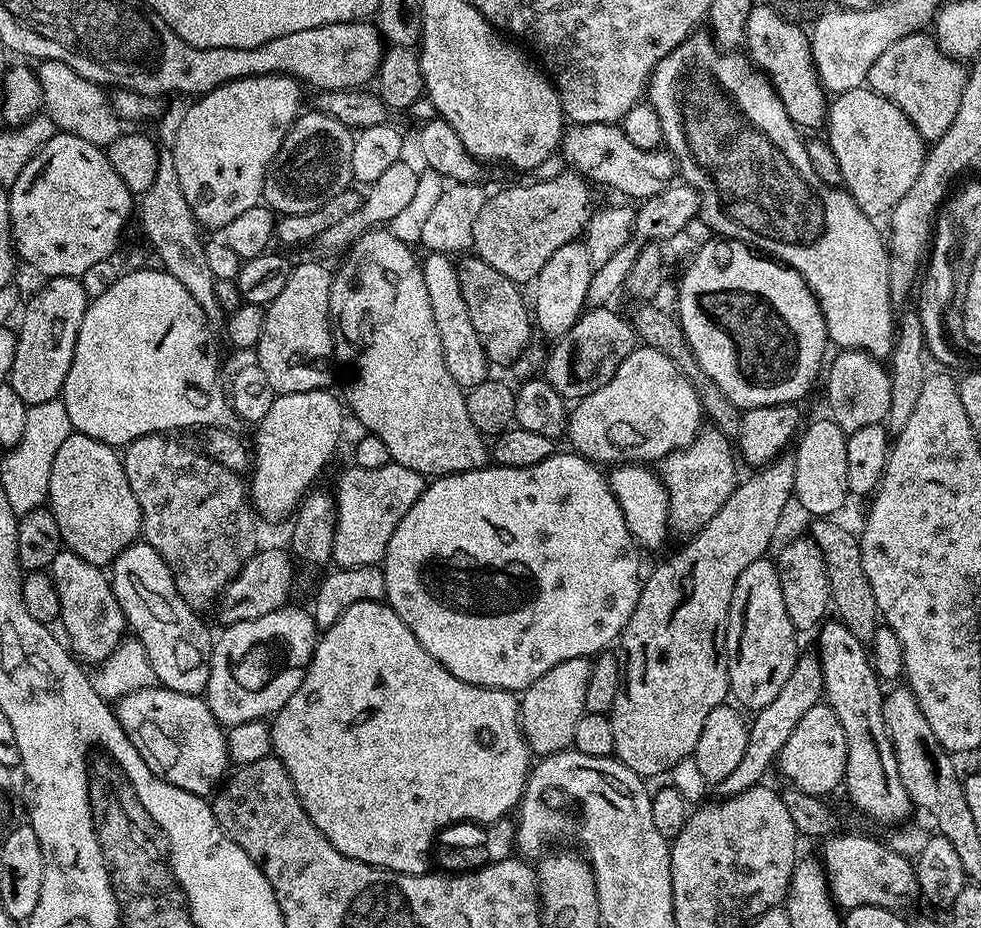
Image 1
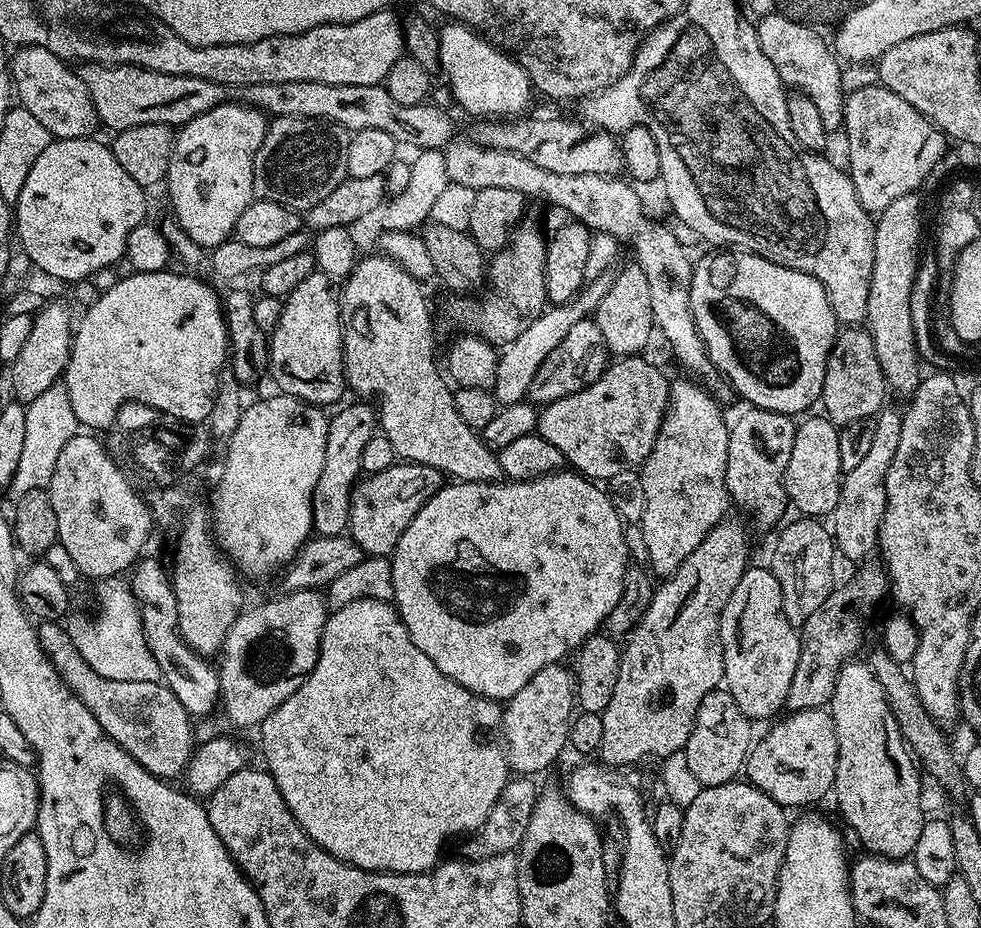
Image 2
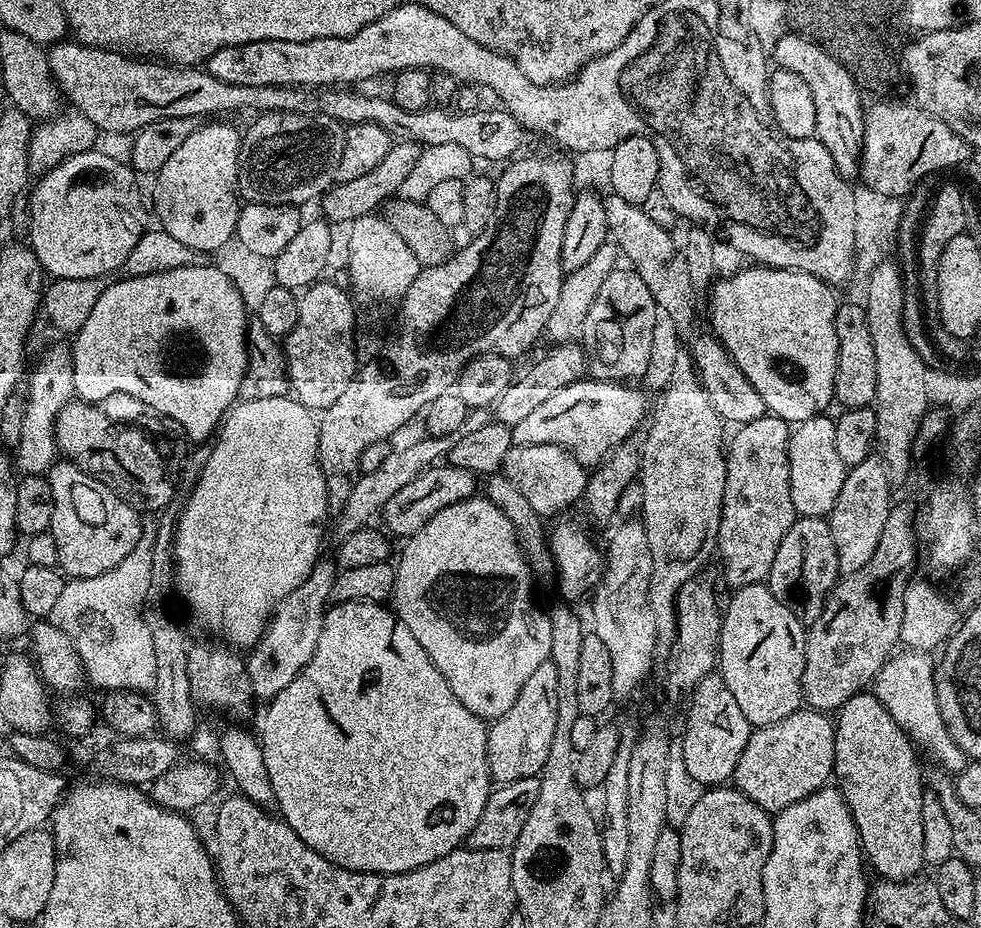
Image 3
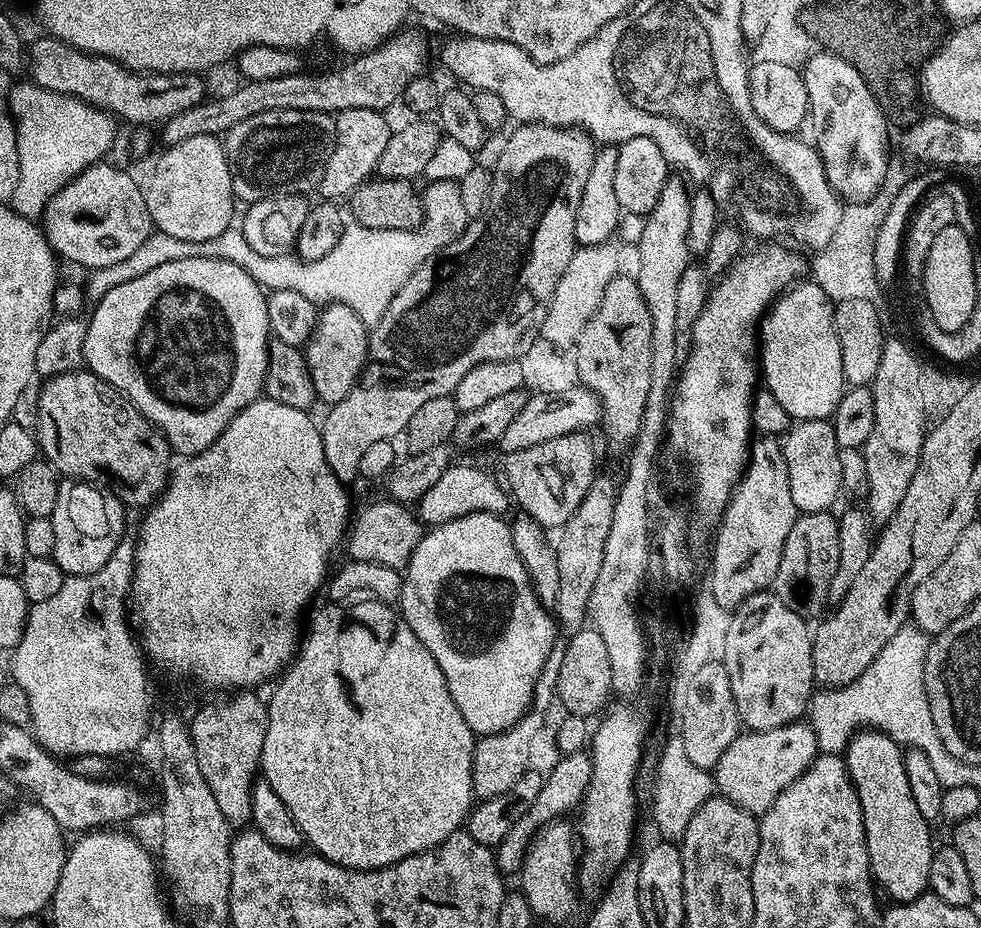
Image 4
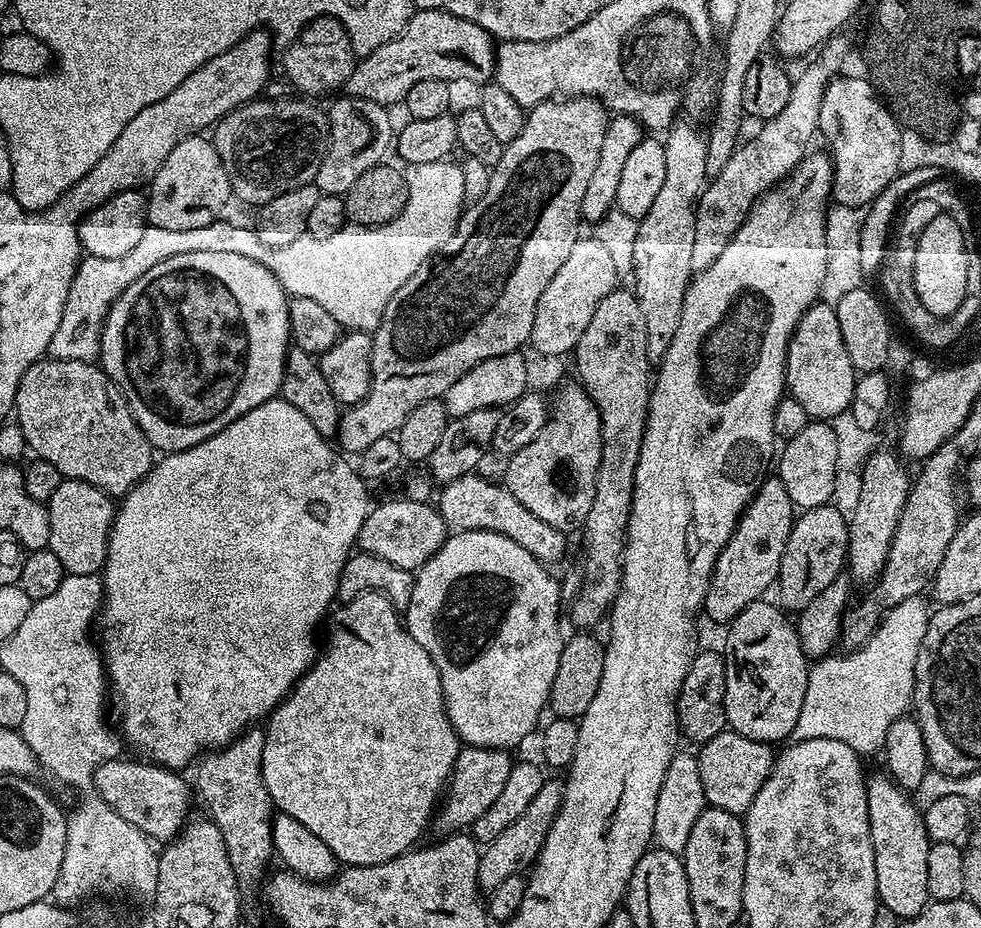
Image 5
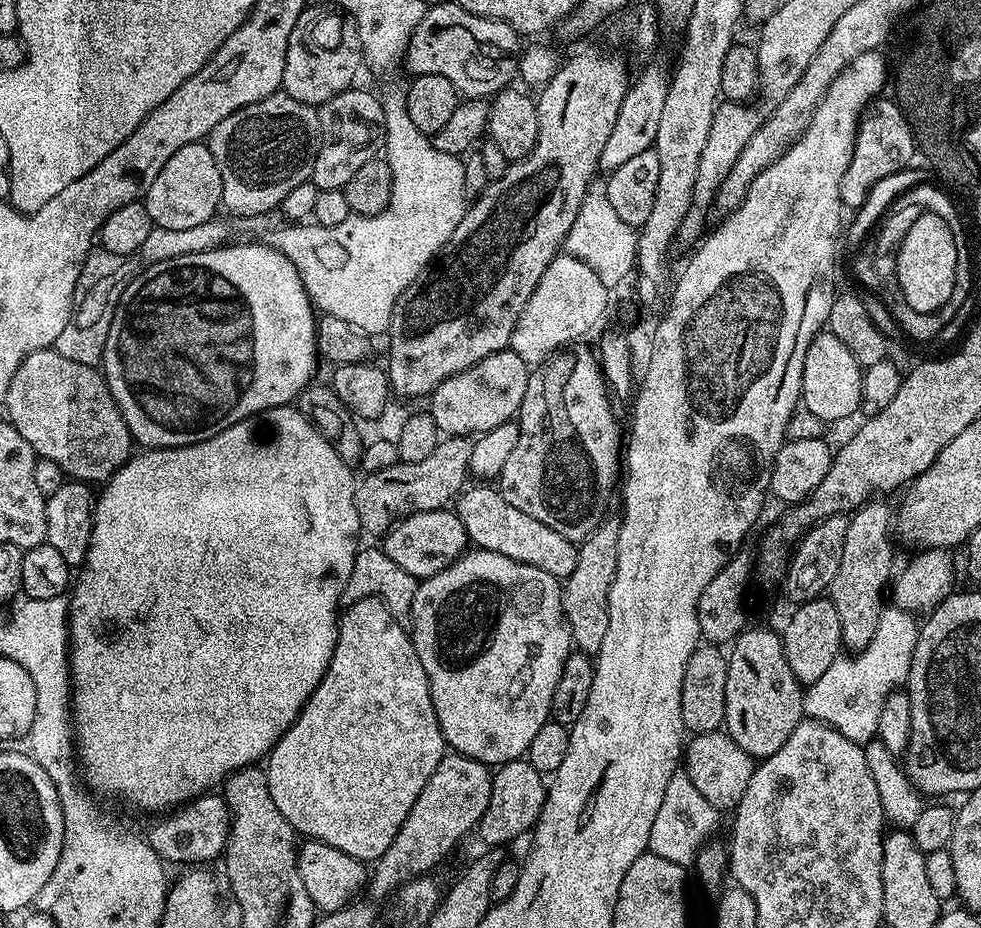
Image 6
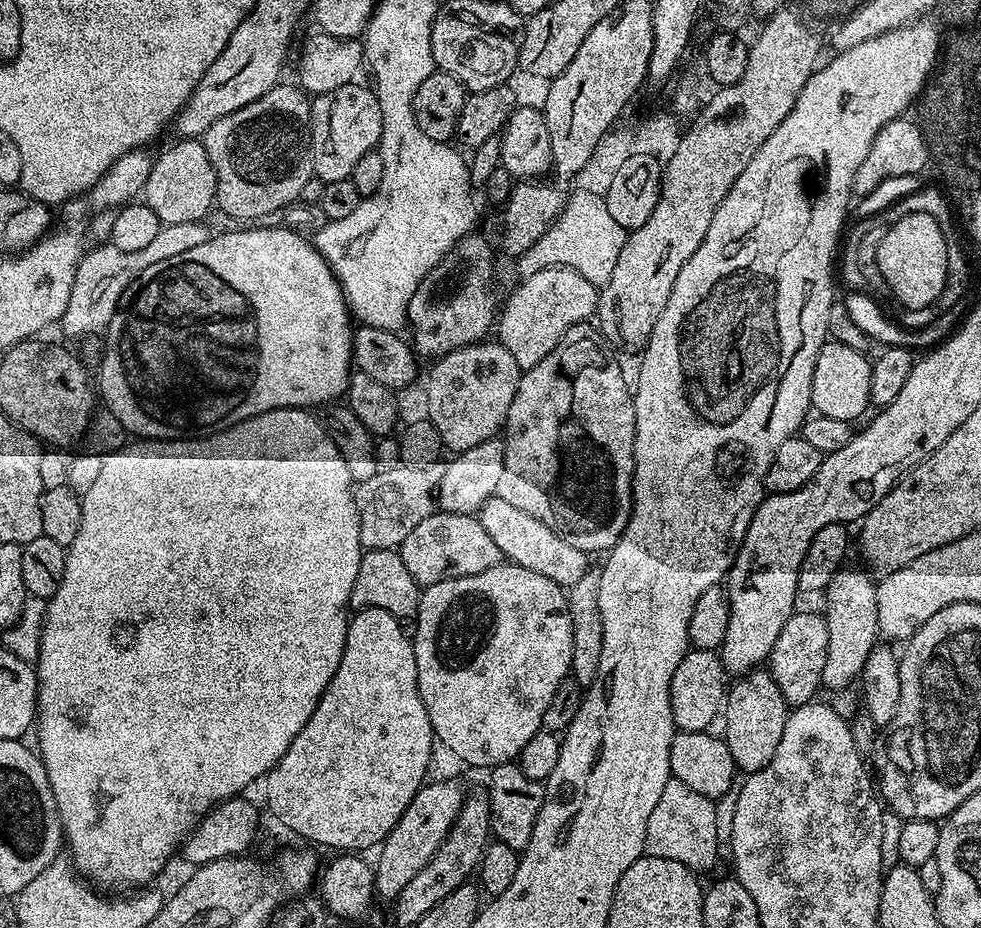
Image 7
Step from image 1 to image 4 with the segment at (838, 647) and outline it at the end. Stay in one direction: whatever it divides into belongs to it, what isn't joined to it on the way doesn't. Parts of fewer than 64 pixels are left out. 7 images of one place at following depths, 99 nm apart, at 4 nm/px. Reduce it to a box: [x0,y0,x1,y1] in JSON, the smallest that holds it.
[842,730,934,904]

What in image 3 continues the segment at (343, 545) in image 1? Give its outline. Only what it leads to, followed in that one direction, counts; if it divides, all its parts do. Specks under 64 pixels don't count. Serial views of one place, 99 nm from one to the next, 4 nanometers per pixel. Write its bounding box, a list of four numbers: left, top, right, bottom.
[382,462,478,538]

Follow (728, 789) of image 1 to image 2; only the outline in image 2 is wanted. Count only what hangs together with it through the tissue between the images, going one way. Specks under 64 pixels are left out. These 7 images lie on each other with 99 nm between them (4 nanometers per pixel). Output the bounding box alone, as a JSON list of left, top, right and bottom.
[787,562,890,712]

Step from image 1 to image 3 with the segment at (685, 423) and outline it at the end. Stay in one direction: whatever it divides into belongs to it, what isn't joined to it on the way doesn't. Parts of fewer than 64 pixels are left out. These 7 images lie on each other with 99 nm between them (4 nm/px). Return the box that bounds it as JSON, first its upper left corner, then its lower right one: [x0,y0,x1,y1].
[511,378,645,470]

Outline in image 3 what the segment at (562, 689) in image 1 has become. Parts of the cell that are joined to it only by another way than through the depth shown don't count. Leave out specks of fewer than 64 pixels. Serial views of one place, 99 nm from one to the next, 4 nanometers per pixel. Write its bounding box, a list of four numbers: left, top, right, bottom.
[488,659,557,784]

